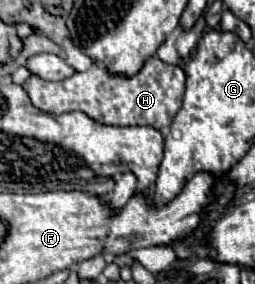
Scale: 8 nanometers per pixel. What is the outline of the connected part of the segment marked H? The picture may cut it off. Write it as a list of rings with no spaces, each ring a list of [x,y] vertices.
[[[150,57],[134,77],[110,75],[104,67],[92,65],[88,71],[74,73],[72,77],[56,83],[30,75],[22,87],[26,89],[32,105],[44,113],[62,115],[70,111],[82,111],[102,125],[150,125],[164,129],[170,127],[182,105],[184,81],[184,71],[178,65],[168,65],[158,57]]]

